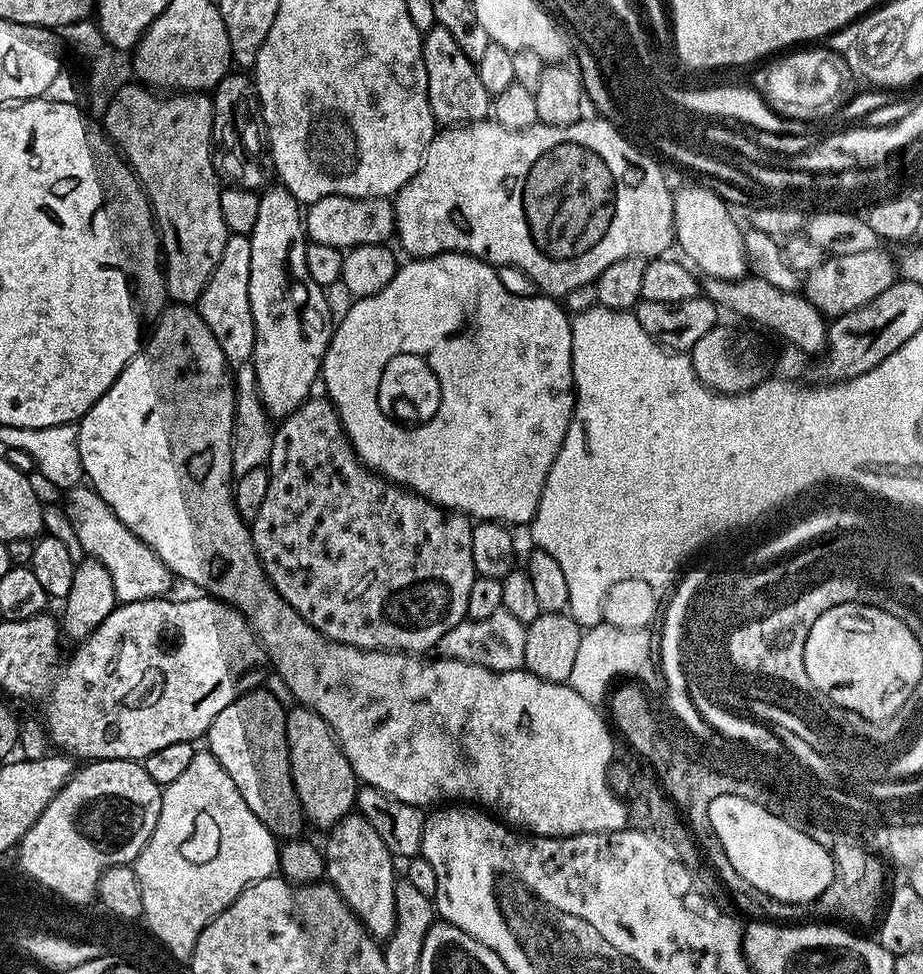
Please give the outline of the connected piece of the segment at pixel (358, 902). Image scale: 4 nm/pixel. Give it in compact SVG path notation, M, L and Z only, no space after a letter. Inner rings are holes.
M356 810L342 817L327 833L327 836L328 841L322 844L327 883L338 890L338 894L352 907L352 913L364 923L365 930L373 938L380 942L387 940L388 935L392 933L392 928L396 925L394 894L396 893L398 875L396 876L396 868L392 865L394 863L392 852L386 846L386 842L382 842L382 838L378 838L374 826L370 826L370 822L366 822L366 818Z

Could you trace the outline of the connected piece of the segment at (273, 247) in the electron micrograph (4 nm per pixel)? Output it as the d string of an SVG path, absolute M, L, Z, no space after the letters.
M283 186L265 187L259 193L258 222L254 222L250 242L250 314L254 318L254 350L251 366L256 372L256 381L264 407L269 416L283 418L289 416L298 406L313 395L312 387L317 387L318 377L322 372L324 355L332 341L334 316L328 309L325 289L310 278L306 270L306 250L309 241L304 231L302 205Z

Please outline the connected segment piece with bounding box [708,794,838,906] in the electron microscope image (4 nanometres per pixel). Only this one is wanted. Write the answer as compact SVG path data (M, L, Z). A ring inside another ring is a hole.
M721 794L717 801L708 805L708 817L710 824L715 827L718 842L722 842L722 850L726 850L726 858L730 858L730 866L734 866L734 870L738 870L738 874L746 878L749 886L767 899L781 904L807 906L823 892L827 892L836 878L837 861L833 860L831 854L818 842L787 822L778 826L778 821L771 820L763 809L753 810L752 804L743 798L734 794Z

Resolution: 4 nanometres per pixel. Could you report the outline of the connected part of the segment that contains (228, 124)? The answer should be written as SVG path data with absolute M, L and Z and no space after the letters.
M236 70L224 76L211 93L212 166L225 185L260 190L266 184L264 168L260 165L260 159L266 156L266 144L262 139L260 95L255 79L243 74L243 71Z

